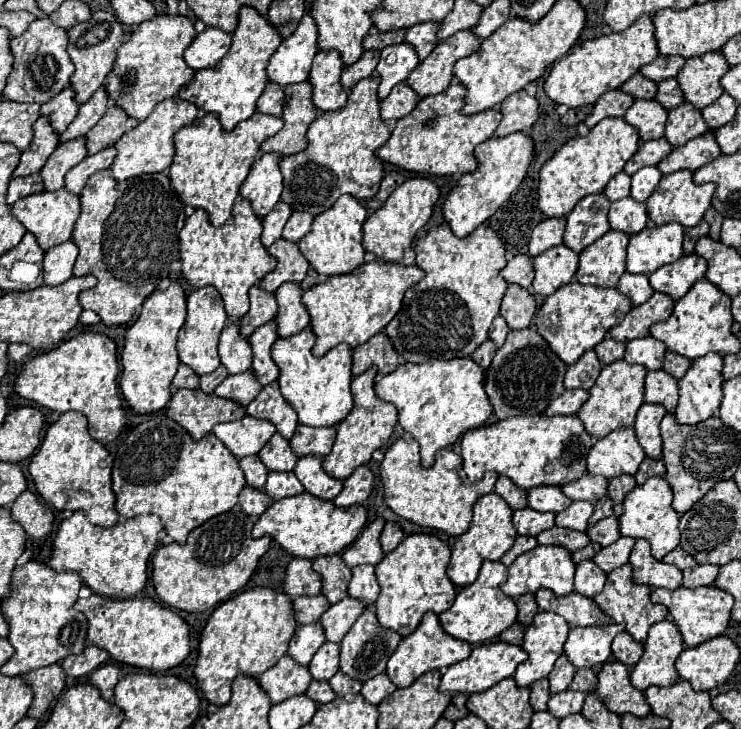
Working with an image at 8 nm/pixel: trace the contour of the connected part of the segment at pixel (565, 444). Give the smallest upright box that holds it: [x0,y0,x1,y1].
[460,416,592,490]

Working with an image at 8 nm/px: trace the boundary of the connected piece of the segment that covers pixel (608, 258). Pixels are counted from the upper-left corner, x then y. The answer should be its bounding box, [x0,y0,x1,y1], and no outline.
[576,230,628,288]

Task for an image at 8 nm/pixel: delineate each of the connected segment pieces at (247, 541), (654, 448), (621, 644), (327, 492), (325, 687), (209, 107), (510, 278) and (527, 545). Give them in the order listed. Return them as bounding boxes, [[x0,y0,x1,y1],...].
[[152,506,270,612],[634,404,666,460],[612,632,644,668],[294,456,342,500],[306,680,336,704],[180,6,282,130],[500,256,534,288],[502,536,538,566]]

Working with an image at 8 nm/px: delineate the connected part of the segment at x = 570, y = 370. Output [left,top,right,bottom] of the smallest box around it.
[564,350,602,390]

